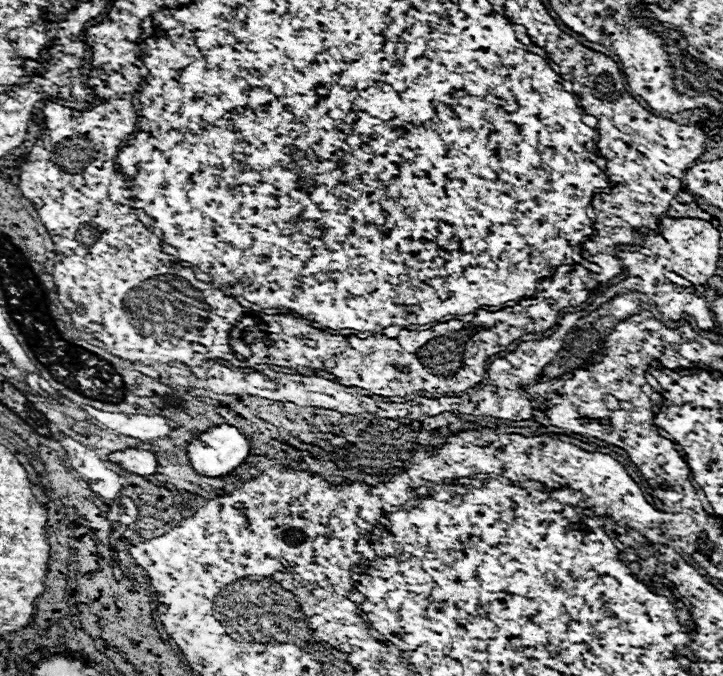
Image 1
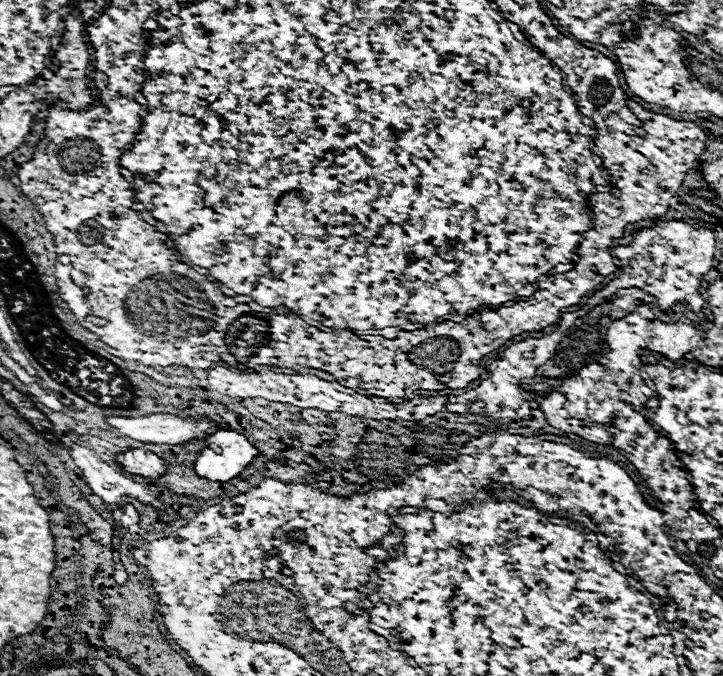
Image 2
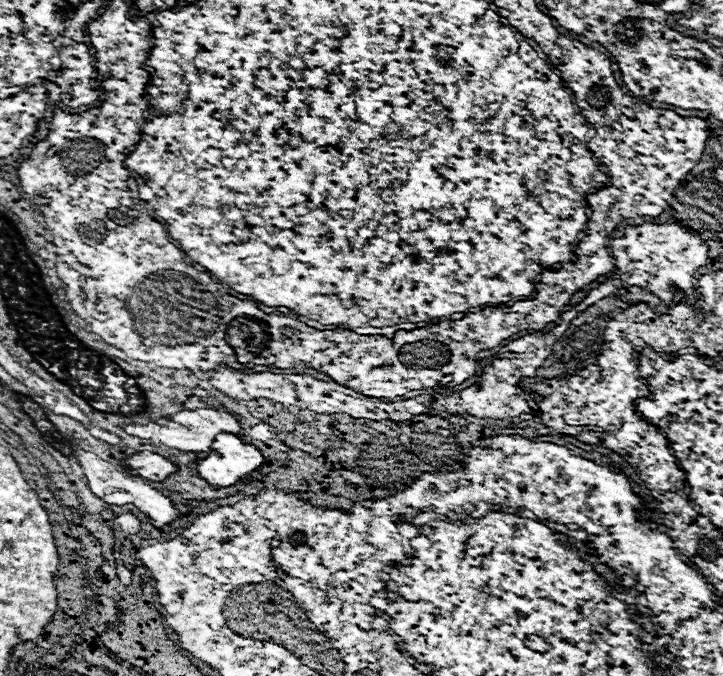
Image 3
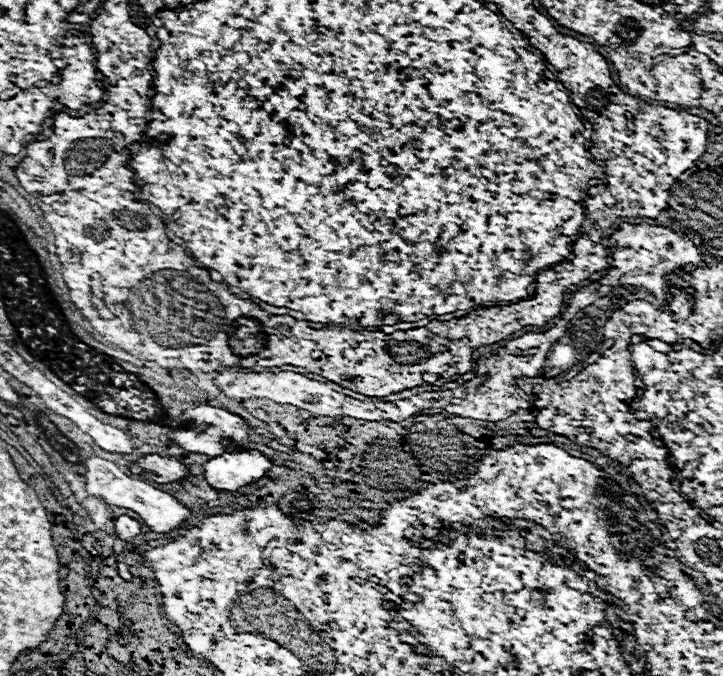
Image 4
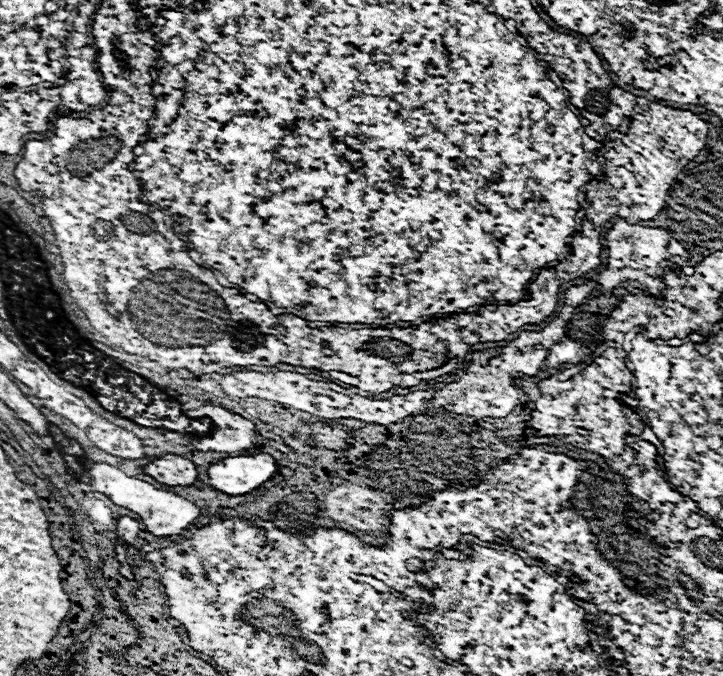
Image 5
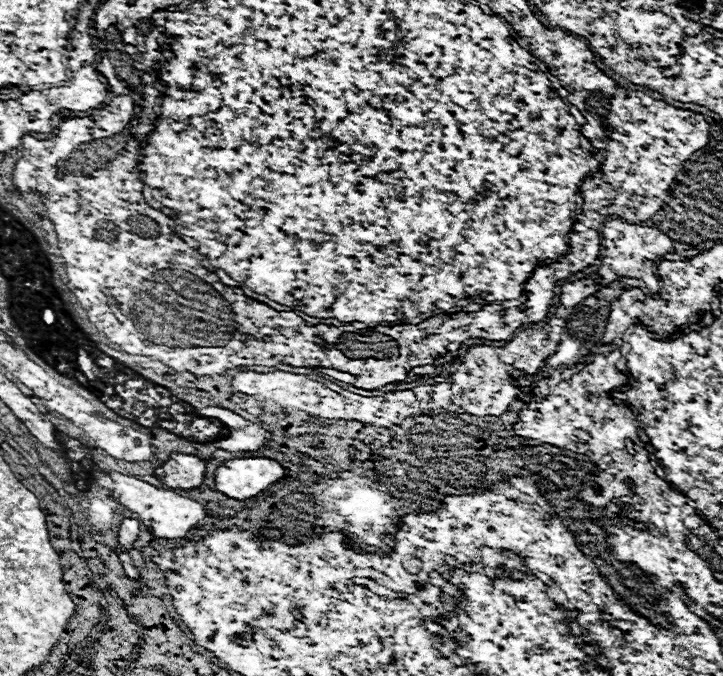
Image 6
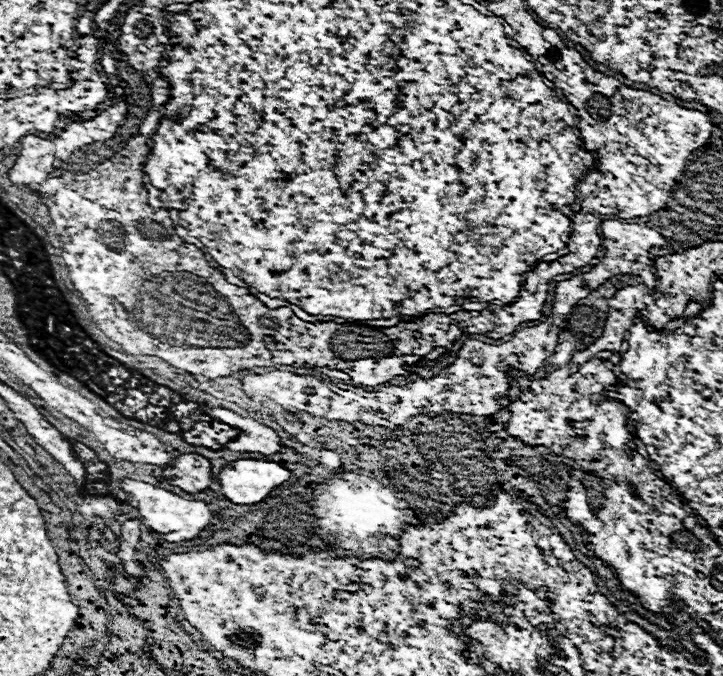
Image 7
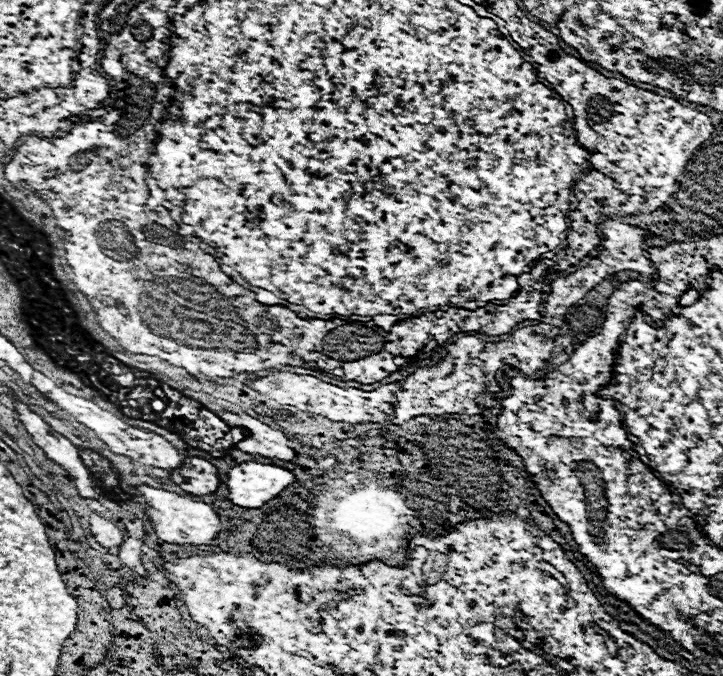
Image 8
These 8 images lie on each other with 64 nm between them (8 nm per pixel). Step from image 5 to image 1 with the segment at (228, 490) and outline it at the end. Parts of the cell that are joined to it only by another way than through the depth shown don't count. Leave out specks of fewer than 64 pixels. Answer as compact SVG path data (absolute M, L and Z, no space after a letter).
M230 424L210 426L188 444L190 466L202 476L224 476L240 466L250 454L250 444L238 428Z

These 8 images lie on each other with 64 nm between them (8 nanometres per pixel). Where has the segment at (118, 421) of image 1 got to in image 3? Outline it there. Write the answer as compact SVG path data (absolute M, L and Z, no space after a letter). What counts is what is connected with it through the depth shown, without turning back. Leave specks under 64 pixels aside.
M208 408L182 410L178 414L172 414L170 418L160 418L158 422L148 422L148 424L122 424L120 428L126 434L130 434L130 436L138 436L142 440L166 444L166 446L172 446L172 448L178 448L178 450L186 450L186 452L210 452L212 440L220 432L240 434L240 424L234 420L232 414L218 412L218 410L208 410Z

